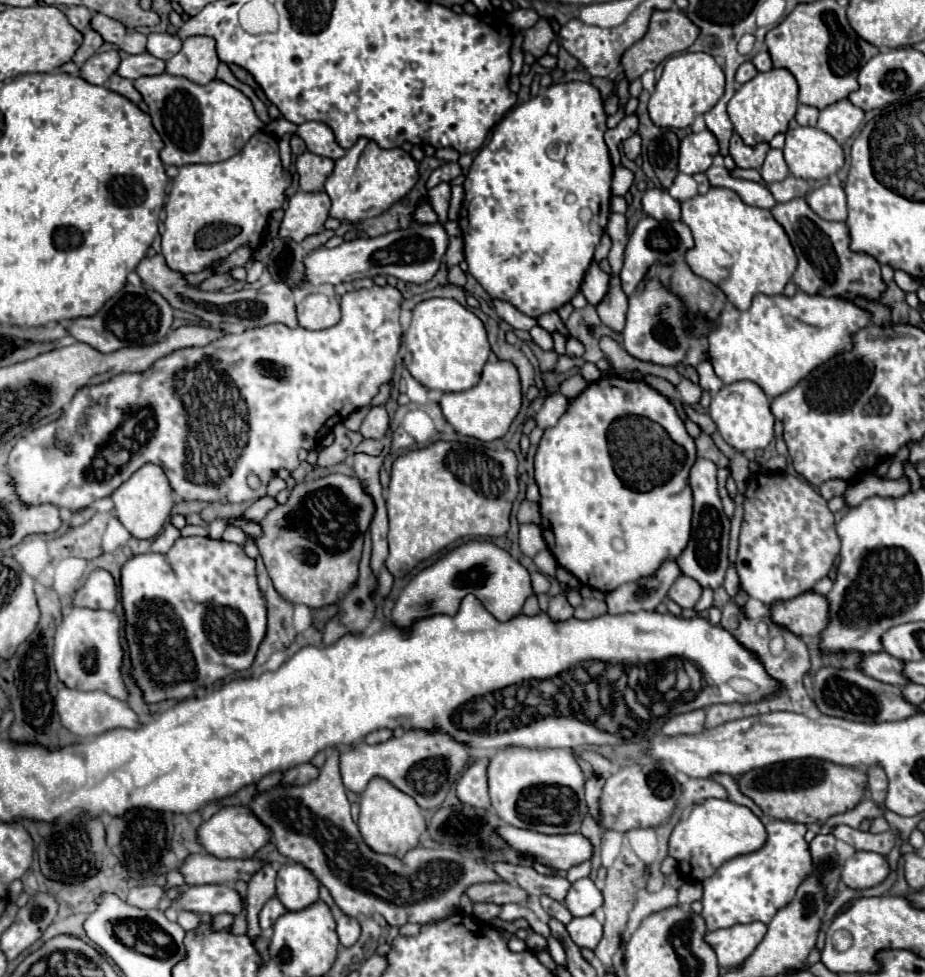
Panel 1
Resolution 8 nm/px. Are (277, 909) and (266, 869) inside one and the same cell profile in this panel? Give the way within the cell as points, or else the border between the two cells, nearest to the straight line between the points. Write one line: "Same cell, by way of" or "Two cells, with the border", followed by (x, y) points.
Two cells, with the border (263, 934), (261, 930), (259, 930), (258, 915), (259, 912), (262, 910), (263, 904), (266, 903), (266, 901), (270, 899), (270, 897), (275, 896)

